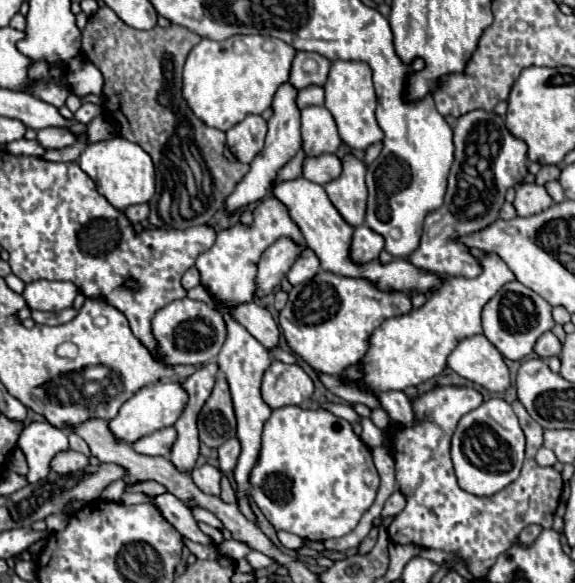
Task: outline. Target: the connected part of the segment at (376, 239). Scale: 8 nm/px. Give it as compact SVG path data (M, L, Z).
M357 226L351 240L349 258L355 264L369 264L379 258L379 252L383 250L383 238L375 234L373 230L367 230L367 226Z

